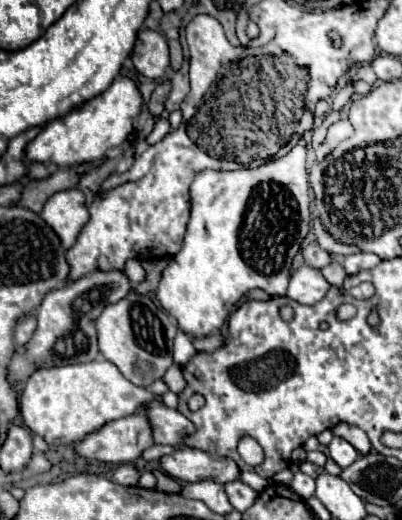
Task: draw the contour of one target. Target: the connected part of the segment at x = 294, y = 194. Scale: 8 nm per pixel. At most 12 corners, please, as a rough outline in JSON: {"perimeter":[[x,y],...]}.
{"perimeter":[[306,144],[202,170],[156,296],[208,336],[284,296],[310,224]]}

